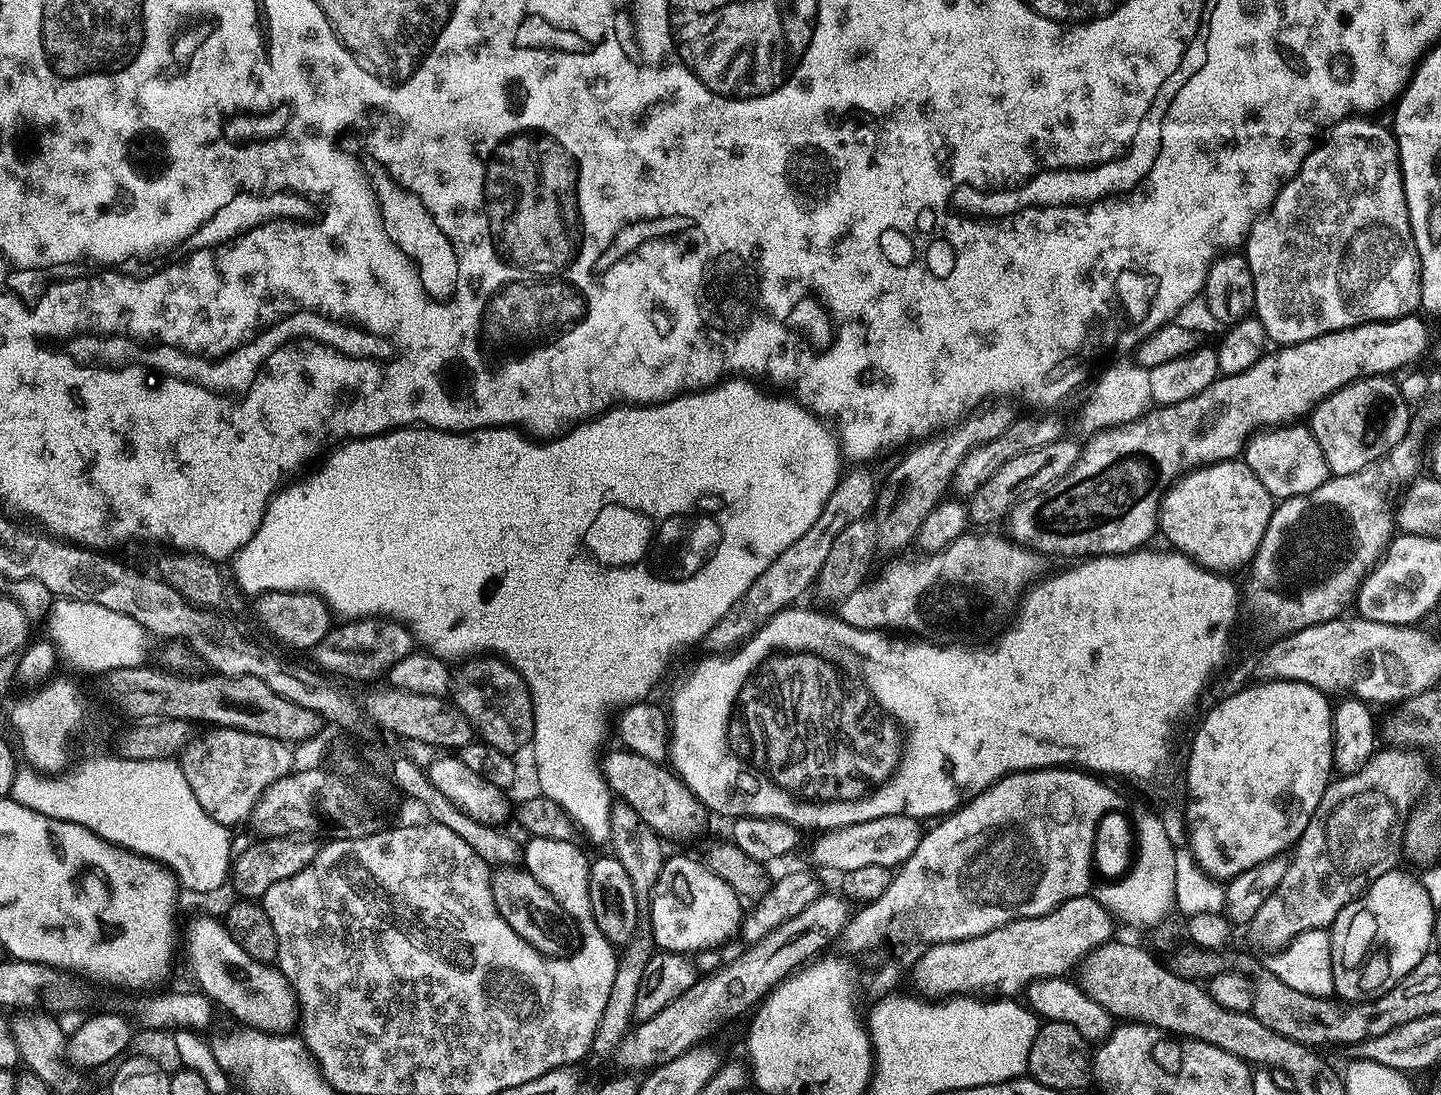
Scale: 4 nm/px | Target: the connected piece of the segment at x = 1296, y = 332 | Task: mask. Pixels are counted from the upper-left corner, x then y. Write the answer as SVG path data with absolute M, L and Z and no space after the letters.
M1349 118L1333 124L1322 142L1317 143L1312 153L1304 159L1295 176L1280 185L1280 192L1276 195L1270 211L1253 224L1246 241L1246 255L1250 274L1254 278L1254 316L1262 322L1264 336L1272 339L1273 345L1301 344L1334 330L1353 328L1375 320L1396 320L1399 316L1413 315L1420 308L1420 259L1408 220L1408 202L1404 193L1404 176L1400 173L1400 150L1396 147L1395 135L1389 129L1387 132L1382 125L1375 124L1372 118Z

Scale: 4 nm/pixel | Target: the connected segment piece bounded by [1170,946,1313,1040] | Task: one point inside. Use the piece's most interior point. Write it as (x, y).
(1274, 1004)

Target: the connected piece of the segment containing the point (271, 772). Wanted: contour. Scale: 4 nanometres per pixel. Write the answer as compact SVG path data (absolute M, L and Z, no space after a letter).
M212 726L201 736L193 735L184 745L178 756L179 766L186 776L192 791L202 809L208 812L210 818L225 826L233 826L251 815L252 806L261 792L273 784L278 778L289 775L293 771L292 752L287 743L275 740L262 734L243 732L238 728Z

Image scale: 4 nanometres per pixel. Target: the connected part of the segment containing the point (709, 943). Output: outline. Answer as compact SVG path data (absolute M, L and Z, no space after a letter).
M669 855L665 859L658 874L657 884L652 891L650 909L652 908L652 936L657 949L666 952L679 952L693 954L704 952L707 948L716 948L724 944L735 932L742 928L742 908L740 912L741 897L718 874L708 869L707 863L691 860L688 856Z

